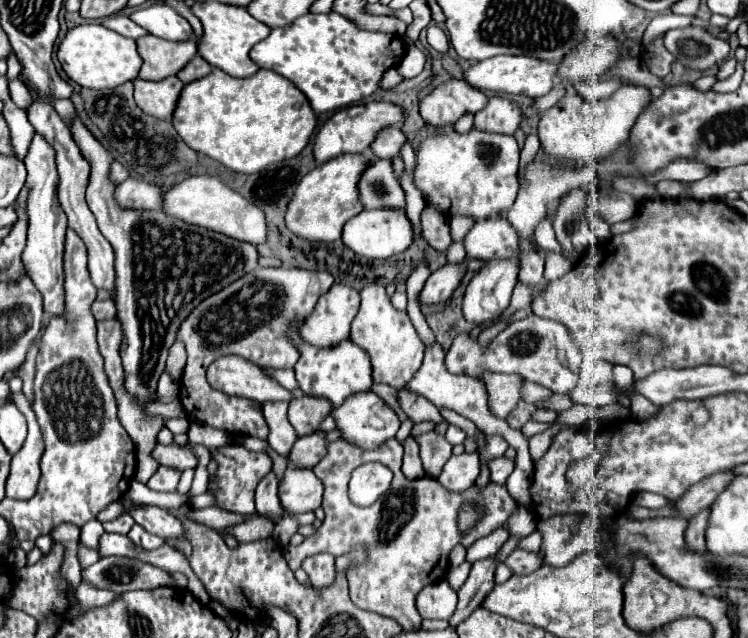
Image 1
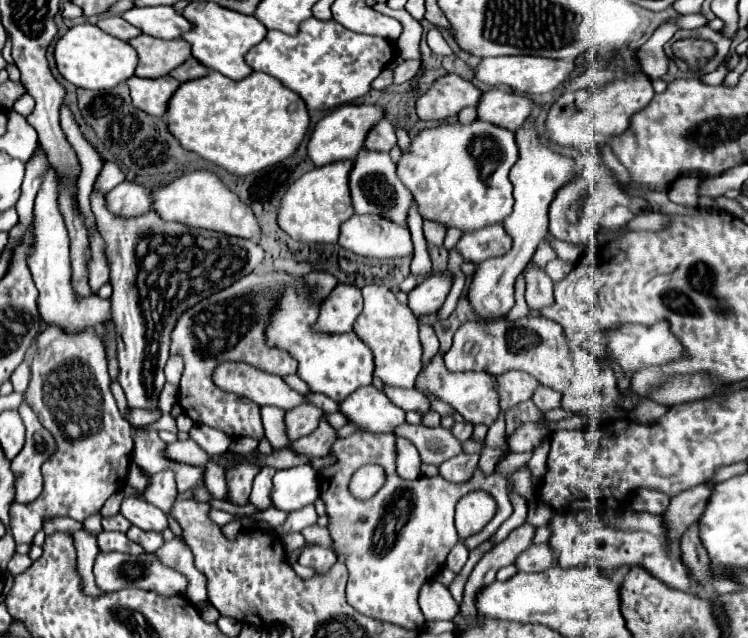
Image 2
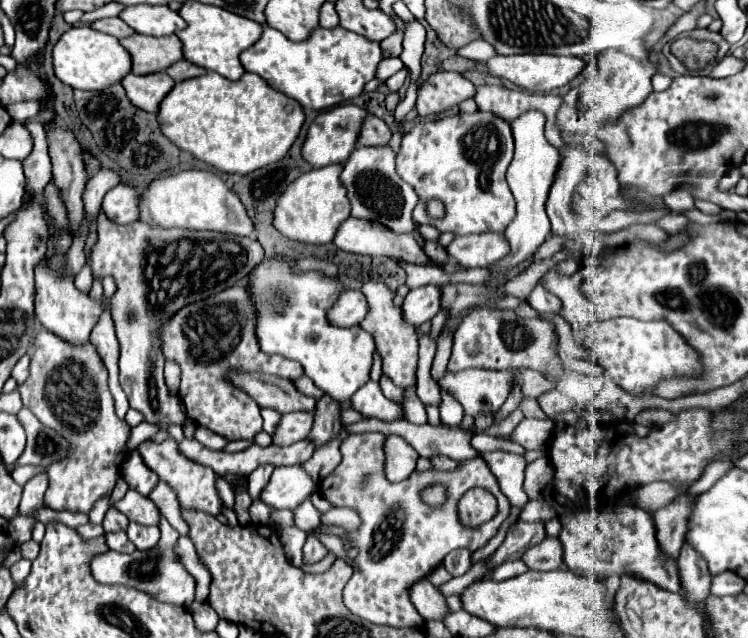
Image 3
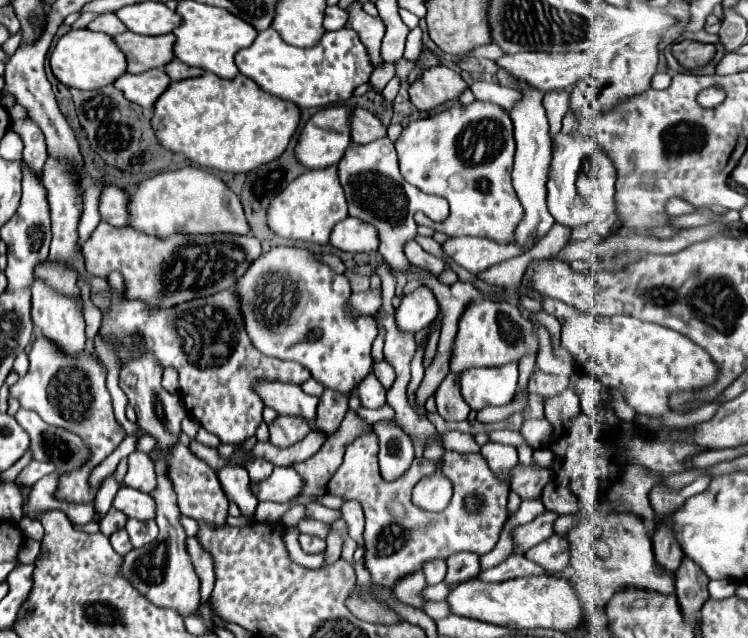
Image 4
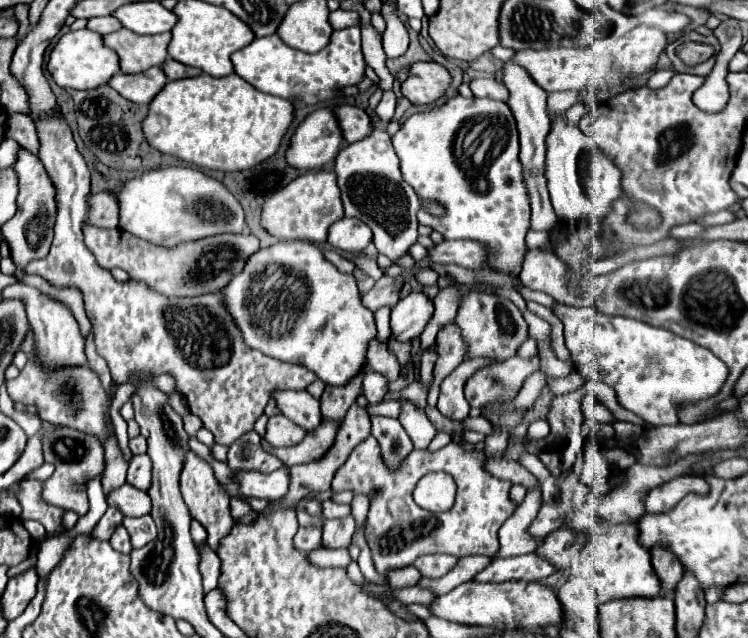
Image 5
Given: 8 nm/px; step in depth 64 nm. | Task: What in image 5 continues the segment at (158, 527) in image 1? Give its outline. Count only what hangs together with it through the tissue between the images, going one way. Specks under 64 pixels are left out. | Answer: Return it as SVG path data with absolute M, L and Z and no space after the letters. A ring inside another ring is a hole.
M122 484L118 490L114 490L108 498L106 498L108 506L118 508L124 516L146 516L152 510L152 500L146 492L130 486L130 484Z

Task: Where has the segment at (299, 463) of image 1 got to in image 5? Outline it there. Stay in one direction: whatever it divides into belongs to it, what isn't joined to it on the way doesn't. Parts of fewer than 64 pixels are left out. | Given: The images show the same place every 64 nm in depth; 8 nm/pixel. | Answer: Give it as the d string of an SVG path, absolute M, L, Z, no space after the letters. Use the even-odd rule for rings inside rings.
M356 376L356 380L352 380L352 384L344 386L344 388L336 388L336 386L326 386L322 398L320 398L320 412L322 412L322 420L334 420L340 422L348 408L354 404L356 396L360 394L360 384L362 384L362 376Z

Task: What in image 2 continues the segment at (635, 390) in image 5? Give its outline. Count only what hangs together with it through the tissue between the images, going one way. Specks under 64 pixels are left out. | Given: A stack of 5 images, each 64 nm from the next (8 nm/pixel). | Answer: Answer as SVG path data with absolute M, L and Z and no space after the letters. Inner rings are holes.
M528 264L524 270L524 280L526 280L526 302L532 310L544 308L552 304L552 280L546 276L544 268L536 264ZM658 322L654 326L638 326L638 324L626 324L624 328L612 330L610 332L610 354L612 354L612 362L620 364L626 372L634 374L636 370L644 368L644 366L652 366L652 364L666 364L668 360L674 360L678 356L682 356L680 352L680 342L672 336L672 332L668 332L668 324Z

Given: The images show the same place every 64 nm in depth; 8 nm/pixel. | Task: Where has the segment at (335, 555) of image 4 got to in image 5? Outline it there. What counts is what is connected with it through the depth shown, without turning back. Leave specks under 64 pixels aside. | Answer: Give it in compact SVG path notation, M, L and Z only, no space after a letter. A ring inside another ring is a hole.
M352 516L326 520L323 525L322 540L331 550L349 547L355 531L355 520Z

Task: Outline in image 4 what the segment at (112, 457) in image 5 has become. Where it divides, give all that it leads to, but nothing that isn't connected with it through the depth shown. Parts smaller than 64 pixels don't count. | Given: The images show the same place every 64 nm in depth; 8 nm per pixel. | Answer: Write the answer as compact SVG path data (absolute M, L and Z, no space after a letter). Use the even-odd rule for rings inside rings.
M108 476L102 484L102 488L98 490L98 496L96 496L96 502L94 502L94 512L98 512L98 520L110 510L116 492L118 492L118 482L116 482L114 476Z

